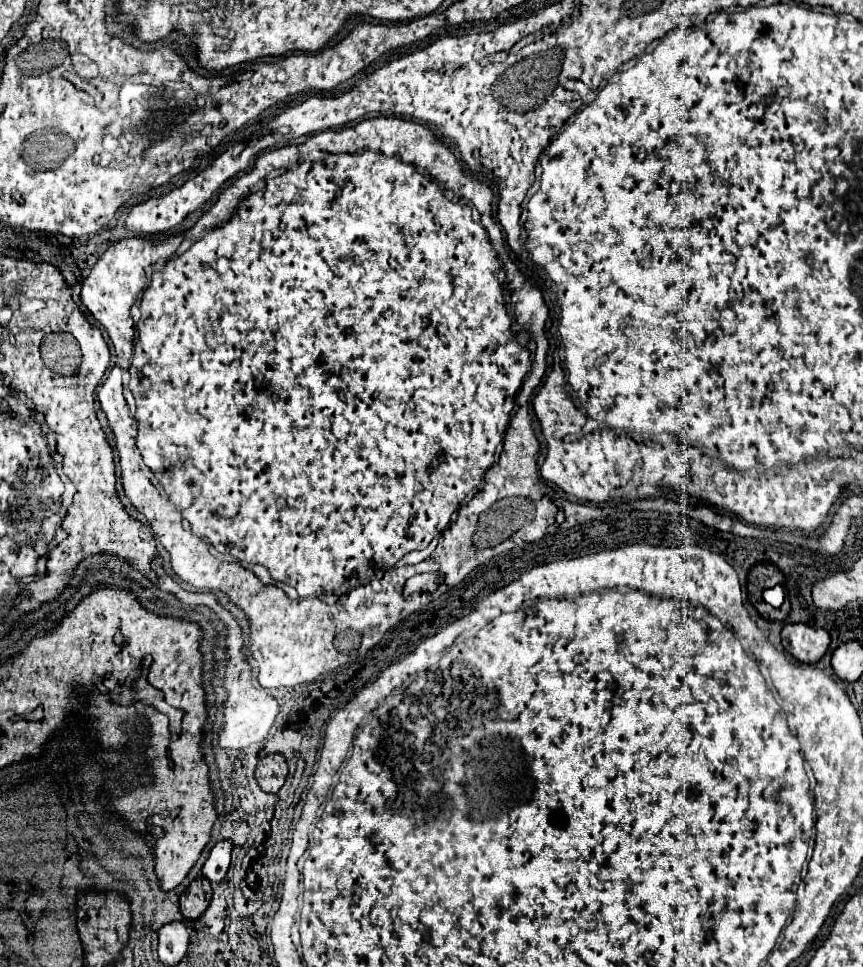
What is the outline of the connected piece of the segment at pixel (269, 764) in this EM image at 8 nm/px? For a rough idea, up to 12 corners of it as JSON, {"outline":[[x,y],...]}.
{"outline":[[281,754],[259,760],[255,778],[263,792],[277,794],[287,778]]}

